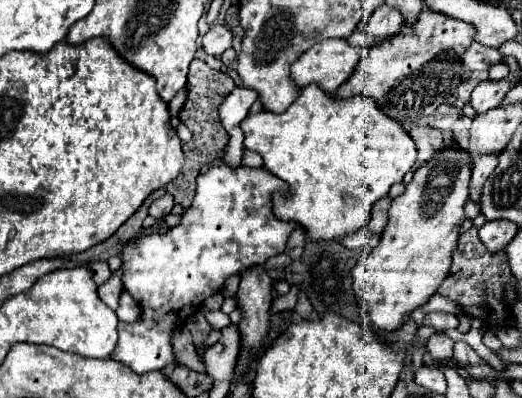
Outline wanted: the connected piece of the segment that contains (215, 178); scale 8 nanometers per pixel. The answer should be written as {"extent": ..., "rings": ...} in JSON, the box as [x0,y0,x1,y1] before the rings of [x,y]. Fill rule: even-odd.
{"extent":[111,164,295,374],"rings":[[[213,164],[207,172],[201,172],[197,176],[195,198],[191,206],[183,212],[183,218],[175,228],[169,228],[165,234],[141,232],[135,238],[131,238],[127,246],[121,250],[121,260],[123,260],[121,280],[125,290],[137,300],[143,312],[141,318],[133,324],[119,322],[119,340],[115,352],[111,354],[111,360],[129,366],[137,374],[171,368],[175,362],[169,344],[173,328],[185,322],[205,302],[205,298],[217,294],[229,276],[239,274],[241,270],[253,264],[263,264],[271,256],[285,252],[285,242],[289,234],[295,230],[295,224],[277,220],[271,210],[273,192],[285,192],[285,188],[287,186],[277,176],[269,174],[263,168],[255,170],[255,168],[241,166],[233,170],[229,166]]]}

